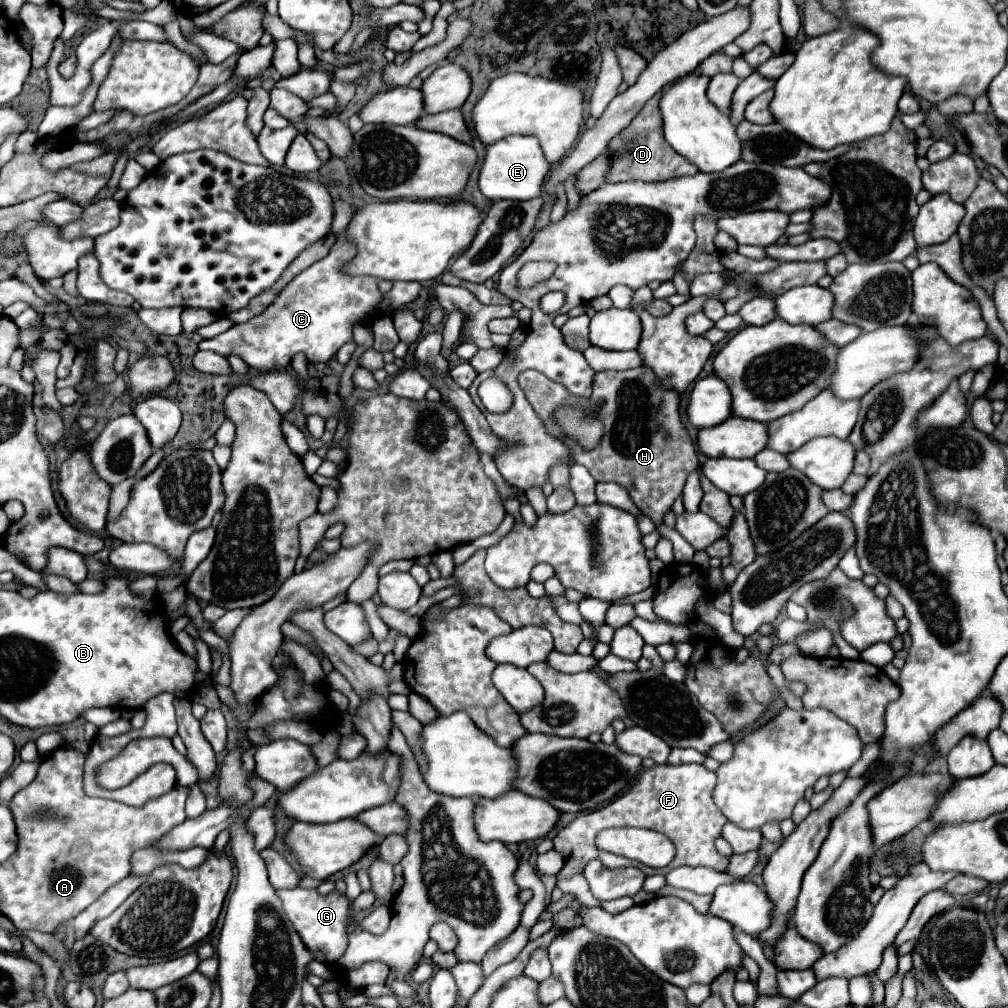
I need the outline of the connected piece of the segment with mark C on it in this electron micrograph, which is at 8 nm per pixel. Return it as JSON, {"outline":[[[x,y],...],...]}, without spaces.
{"outline":[[[346,230],[336,234],[336,242],[328,256],[314,262],[292,278],[276,296],[276,300],[258,316],[244,324],[234,324],[230,330],[202,340],[200,350],[212,350],[222,356],[240,356],[258,372],[274,372],[290,366],[296,354],[304,354],[308,362],[326,364],[344,344],[352,342],[356,324],[378,314],[384,294],[378,290],[374,276],[348,276],[344,266],[356,256],[356,246],[348,240]]]}

